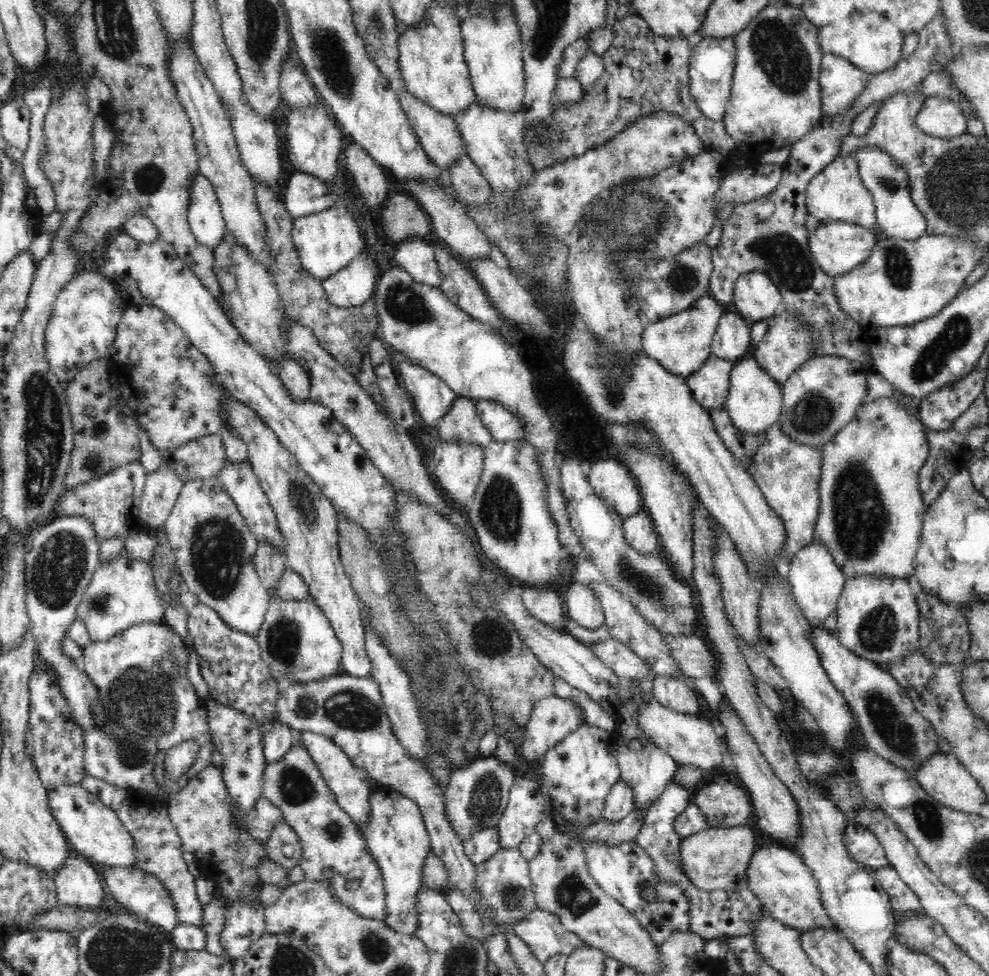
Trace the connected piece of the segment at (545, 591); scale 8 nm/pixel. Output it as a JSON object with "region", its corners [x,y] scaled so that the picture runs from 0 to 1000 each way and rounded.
{"region":[[[530,598],[527,603],[530,621],[540,633],[551,640],[561,639],[564,643],[572,638],[570,618],[566,617],[566,611],[557,601],[540,602]]]}

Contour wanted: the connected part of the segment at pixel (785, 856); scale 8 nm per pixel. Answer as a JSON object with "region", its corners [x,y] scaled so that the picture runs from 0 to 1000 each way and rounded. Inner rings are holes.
{"region":[[[772,857],[766,859],[766,864],[768,867],[763,867],[757,886],[754,888],[755,910],[766,919],[772,933],[784,943],[809,955],[821,951],[847,953],[845,945],[841,944],[833,933],[827,905],[805,870],[787,865]]]}

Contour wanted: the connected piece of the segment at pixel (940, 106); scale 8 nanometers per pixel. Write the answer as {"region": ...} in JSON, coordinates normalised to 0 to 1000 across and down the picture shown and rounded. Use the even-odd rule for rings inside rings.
{"region":[[[937,98],[925,125],[934,136],[946,141],[963,141],[978,136],[978,121],[973,111],[959,99]]]}

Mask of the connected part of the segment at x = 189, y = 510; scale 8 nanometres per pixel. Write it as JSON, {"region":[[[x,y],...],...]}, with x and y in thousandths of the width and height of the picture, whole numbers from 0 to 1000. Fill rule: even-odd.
{"region":[[[219,488],[188,494],[166,537],[184,596],[237,645],[260,652],[275,611],[257,581],[262,554]]]}

